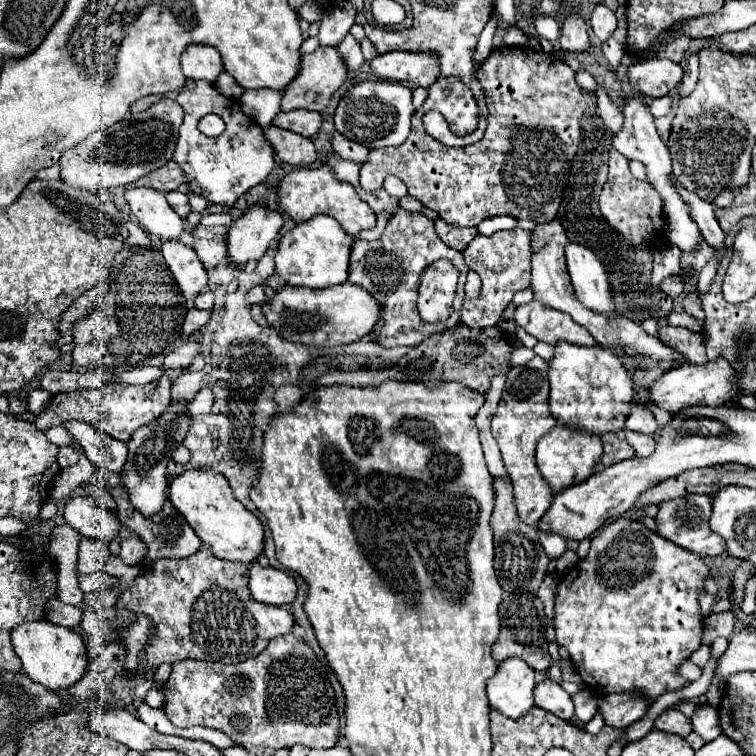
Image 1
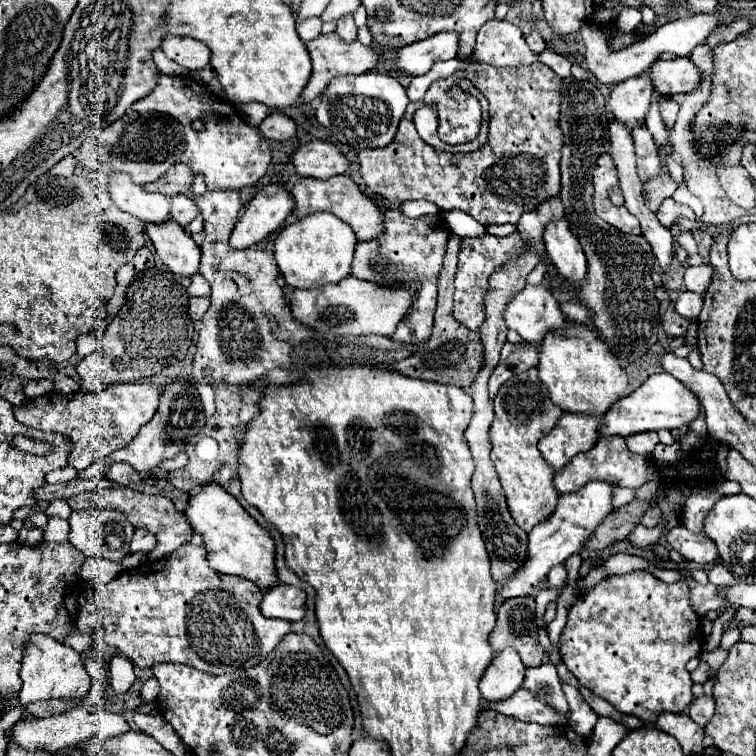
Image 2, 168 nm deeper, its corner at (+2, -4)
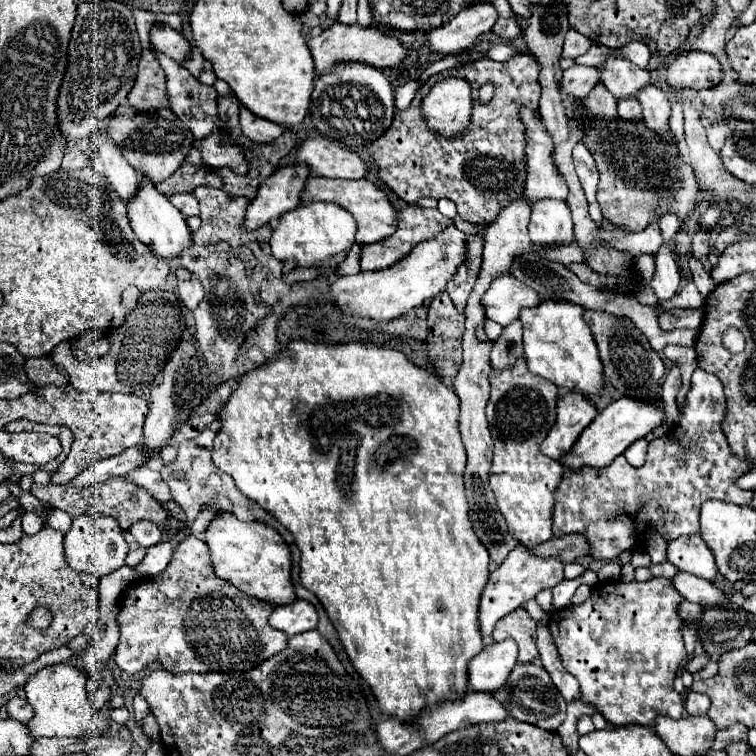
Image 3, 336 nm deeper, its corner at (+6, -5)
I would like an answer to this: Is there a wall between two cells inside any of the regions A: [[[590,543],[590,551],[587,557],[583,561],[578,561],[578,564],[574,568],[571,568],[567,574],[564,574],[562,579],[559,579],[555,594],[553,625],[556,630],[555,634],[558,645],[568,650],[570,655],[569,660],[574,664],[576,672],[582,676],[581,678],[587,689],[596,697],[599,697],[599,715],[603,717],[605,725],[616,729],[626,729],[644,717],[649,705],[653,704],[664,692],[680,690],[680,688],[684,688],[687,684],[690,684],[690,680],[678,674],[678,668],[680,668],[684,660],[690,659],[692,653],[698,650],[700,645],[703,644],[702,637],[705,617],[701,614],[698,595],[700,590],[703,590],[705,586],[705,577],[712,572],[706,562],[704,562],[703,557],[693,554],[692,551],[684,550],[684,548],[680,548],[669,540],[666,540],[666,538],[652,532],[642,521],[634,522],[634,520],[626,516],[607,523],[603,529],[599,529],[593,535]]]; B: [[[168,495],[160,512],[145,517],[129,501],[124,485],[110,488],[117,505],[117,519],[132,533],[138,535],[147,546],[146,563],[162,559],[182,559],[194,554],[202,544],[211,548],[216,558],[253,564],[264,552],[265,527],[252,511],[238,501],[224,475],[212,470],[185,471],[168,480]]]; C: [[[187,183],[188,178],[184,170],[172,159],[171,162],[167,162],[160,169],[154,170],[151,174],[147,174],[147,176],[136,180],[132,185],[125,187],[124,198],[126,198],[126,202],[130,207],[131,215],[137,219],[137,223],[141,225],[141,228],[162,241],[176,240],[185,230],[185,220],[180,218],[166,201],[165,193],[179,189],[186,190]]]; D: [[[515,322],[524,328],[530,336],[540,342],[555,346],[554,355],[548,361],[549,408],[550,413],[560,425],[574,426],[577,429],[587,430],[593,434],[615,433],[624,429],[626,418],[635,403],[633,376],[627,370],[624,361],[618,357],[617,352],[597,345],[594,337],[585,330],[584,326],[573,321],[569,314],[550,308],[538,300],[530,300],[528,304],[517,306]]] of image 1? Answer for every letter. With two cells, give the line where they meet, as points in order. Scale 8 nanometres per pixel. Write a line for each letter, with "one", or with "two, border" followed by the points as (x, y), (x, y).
A: two, border (599, 697), (612, 692), (634, 692), (639, 693), (649, 704)
B: two, border (167, 499), (185, 521), (203, 543)
C: two, border (130, 186), (146, 186), (165, 192)
D: two, border (554, 345), (558, 341), (567, 341), (576, 345), (596, 345)

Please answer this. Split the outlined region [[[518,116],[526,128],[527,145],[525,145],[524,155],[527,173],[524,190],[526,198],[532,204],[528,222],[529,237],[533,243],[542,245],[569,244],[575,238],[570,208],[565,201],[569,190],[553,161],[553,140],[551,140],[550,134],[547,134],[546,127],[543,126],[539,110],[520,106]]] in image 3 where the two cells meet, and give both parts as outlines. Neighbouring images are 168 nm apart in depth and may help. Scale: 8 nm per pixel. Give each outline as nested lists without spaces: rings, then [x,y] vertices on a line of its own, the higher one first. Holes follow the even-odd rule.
[[[520,106],[518,116],[526,128],[527,145],[525,145],[524,149],[527,171],[524,186],[526,198],[528,198],[531,204],[537,203],[538,199],[544,198],[566,200],[569,195],[569,190],[566,181],[555,167],[553,161],[554,143],[553,140],[551,140],[550,134],[547,134],[546,127],[543,126],[539,110]]]
[[[544,198],[532,204],[528,233],[533,243],[569,244],[575,238],[570,208],[565,200]]]

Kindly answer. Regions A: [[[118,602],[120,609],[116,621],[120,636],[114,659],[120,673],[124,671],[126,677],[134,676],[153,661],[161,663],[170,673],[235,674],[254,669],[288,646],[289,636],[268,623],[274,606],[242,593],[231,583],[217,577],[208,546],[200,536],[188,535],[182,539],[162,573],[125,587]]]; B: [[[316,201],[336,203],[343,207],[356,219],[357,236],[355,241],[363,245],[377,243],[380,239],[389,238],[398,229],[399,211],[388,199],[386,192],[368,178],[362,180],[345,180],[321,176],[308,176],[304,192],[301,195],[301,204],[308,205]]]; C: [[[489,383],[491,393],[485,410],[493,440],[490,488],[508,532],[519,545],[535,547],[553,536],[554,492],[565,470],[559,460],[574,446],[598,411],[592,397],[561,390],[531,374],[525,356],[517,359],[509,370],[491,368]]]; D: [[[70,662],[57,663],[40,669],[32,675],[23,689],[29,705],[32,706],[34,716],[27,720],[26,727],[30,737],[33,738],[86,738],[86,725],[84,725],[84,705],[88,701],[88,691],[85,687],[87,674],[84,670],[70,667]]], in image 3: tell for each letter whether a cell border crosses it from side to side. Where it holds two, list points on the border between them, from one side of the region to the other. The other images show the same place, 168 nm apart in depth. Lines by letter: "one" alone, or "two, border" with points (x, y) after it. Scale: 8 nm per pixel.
A: one
B: one
C: two, border (561, 390), (556, 398), (555, 420), (539, 445), (539, 449), (544, 454), (558, 460)
D: one

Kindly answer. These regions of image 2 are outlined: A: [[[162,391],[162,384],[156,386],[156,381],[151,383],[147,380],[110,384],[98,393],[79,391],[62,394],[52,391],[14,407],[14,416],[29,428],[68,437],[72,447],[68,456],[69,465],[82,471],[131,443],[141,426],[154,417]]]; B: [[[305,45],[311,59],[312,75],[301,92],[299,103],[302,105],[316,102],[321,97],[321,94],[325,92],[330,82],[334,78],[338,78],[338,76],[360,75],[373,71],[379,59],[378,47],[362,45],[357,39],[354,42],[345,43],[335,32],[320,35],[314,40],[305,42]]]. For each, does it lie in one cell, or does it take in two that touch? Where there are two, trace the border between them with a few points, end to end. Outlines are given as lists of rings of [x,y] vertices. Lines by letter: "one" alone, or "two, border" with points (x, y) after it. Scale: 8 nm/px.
A: one
B: one

